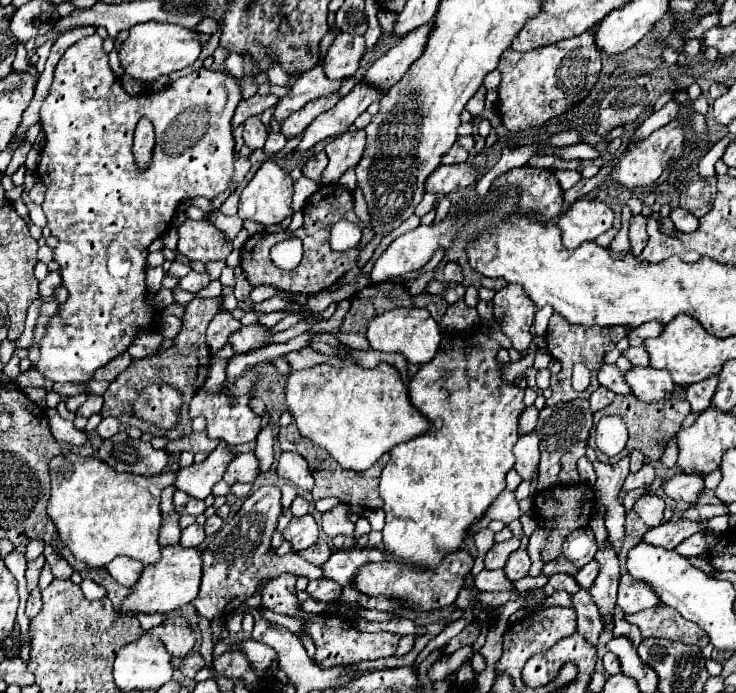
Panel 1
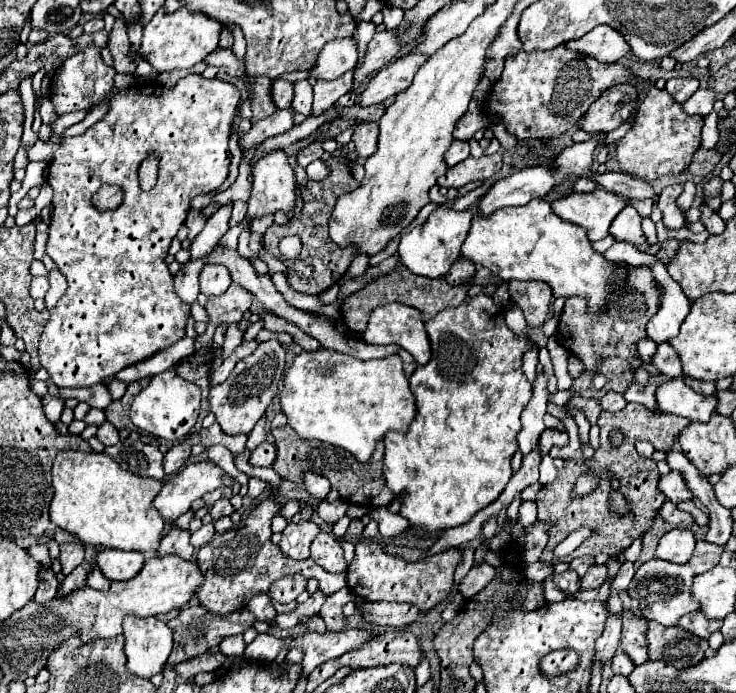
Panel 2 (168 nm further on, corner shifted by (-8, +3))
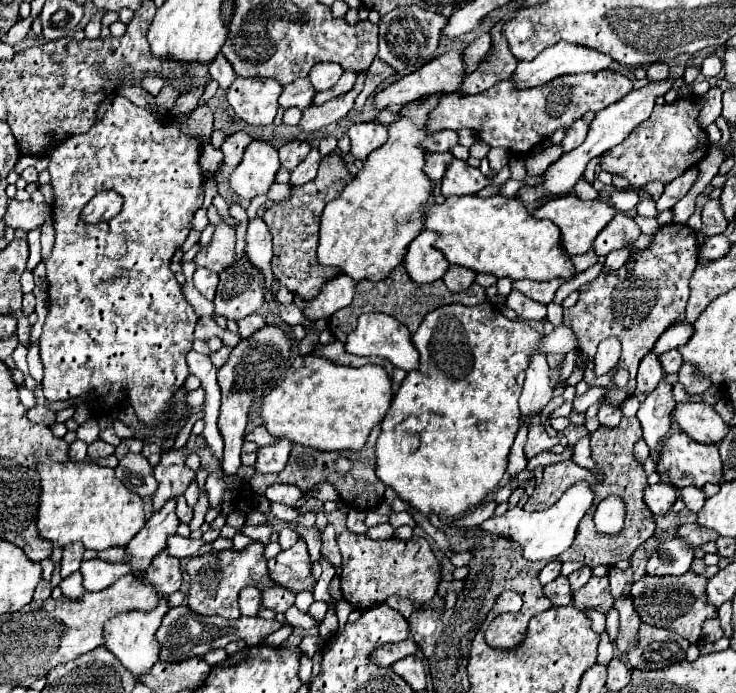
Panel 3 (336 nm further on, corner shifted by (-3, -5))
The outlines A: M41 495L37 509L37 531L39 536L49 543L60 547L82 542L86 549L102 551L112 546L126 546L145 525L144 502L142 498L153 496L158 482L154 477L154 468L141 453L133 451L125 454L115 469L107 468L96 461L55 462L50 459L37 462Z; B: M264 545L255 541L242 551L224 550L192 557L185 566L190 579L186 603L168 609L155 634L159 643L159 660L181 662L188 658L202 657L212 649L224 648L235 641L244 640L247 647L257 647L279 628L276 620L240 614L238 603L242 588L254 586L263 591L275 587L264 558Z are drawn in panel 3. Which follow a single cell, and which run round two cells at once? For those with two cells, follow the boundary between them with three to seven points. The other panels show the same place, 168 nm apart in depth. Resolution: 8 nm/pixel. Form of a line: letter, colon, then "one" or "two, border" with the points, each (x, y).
A: two, border (114, 469), (114, 475), (141, 498)
B: two, border (185, 604), (196, 613), (203, 615), (220, 615), (232, 619), (241, 615)

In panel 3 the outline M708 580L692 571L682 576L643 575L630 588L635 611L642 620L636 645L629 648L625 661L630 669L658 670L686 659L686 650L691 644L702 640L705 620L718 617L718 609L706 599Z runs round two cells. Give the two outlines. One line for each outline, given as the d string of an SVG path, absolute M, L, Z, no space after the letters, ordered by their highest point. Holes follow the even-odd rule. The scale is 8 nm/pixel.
M692 571L682 576L643 575L634 581L630 588L635 611L644 624L661 627L685 638L690 645L702 640L702 627L705 620L718 617L718 609L709 605L706 599L708 580Z
M642 623L637 636L636 645L629 648L625 655L625 661L630 665L630 669L658 670L686 659L685 652L689 648L690 642L676 633L661 627L651 626L651 624Z

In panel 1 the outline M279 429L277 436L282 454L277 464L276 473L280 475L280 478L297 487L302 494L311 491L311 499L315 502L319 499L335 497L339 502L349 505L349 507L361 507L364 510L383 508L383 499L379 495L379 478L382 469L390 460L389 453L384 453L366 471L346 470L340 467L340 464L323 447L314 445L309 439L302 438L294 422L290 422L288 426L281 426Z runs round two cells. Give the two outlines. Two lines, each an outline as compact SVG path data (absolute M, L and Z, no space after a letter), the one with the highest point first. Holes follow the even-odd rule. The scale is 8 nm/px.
M290 422L288 426L281 426L279 429L277 436L278 441L280 441L280 451L295 452L295 454L302 456L306 460L310 474L315 480L314 488L311 490L311 499L313 501L317 502L319 499L335 497L339 502L349 505L349 507L361 507L364 510L383 508L383 499L379 495L379 478L382 469L386 467L390 460L389 453L384 453L366 471L346 470L340 467L340 464L323 447L314 445L309 439L302 438L294 422Z
M282 452L276 473L280 475L280 478L297 487L302 494L310 492L314 488L315 480L310 474L306 460L295 452Z

